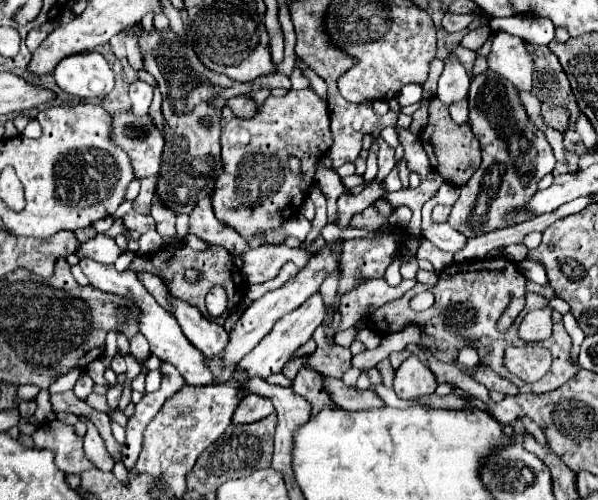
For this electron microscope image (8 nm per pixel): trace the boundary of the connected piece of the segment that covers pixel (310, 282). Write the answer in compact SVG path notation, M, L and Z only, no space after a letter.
M337 239L333 243L325 243L319 251L311 253L309 261L305 263L305 267L299 269L299 273L289 279L283 287L275 289L275 291L267 291L263 297L259 297L257 301L253 301L253 305L241 315L241 319L237 321L235 329L231 331L229 335L229 345L225 349L225 353L221 357L213 357L213 359L207 359L207 365L213 369L213 375L217 377L219 383L225 383L227 379L231 379L233 375L233 367L273 329L275 321L281 319L283 315L291 313L293 309L297 309L299 305L303 305L313 293L317 293L317 289L321 287L321 281L333 273L333 269L337 269L337 263L339 263L339 253L341 253L341 245L343 245L343 239Z

